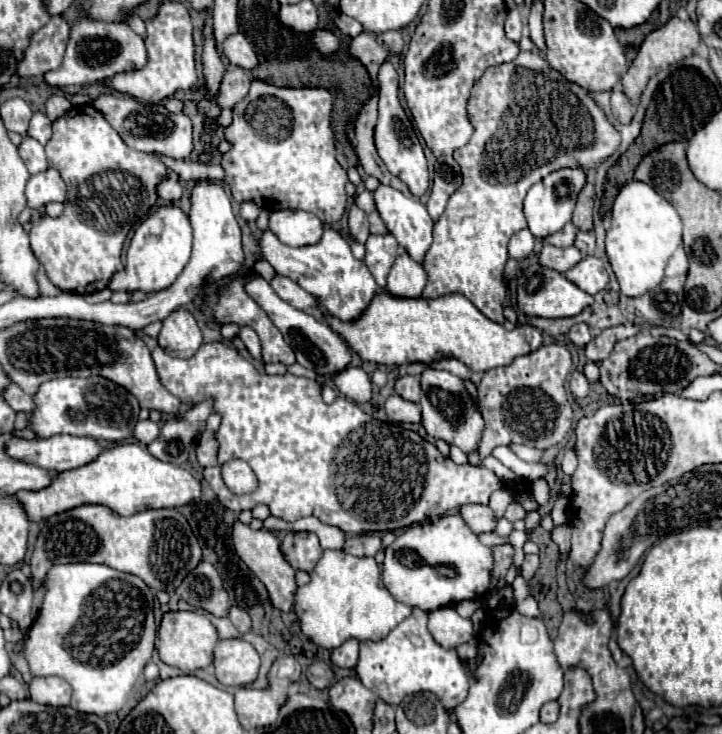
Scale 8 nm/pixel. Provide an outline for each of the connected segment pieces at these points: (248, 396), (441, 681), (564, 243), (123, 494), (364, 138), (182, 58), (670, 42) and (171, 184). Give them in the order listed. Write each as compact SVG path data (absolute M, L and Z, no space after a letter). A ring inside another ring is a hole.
M204 343L190 359L170 357L162 347L156 347L152 351L152 359L160 373L162 385L182 401L200 403L206 397L216 399L214 411L222 415L222 425L218 431L218 465L204 469L204 479L220 503L234 513L252 509L258 503L266 503L272 515L284 521L296 521L312 515L348 535L358 535L368 531L396 531L426 520L434 522L466 503L488 505L490 495L504 489L504 483L494 471L470 463L456 465L450 457L444 457L434 443L426 441L418 433L400 429L396 423L382 423L342 395L330 405L324 403L320 397L320 385L312 379L290 373L274 377L260 373L228 343ZM230 459L242 459L252 467L258 479L256 491L236 495L226 487L222 481L222 465Z
M412 609L410 617L398 623L388 637L380 641L360 641L360 661L356 673L366 689L376 693L388 705L398 705L404 697L414 693L432 693L454 711L468 695L468 675L466 663L458 657L456 649L444 649L438 645L426 629L426 613L422 609Z
M568 223L568 225L566 225L562 231L558 231L558 233L550 235L550 237L546 239L546 243L556 245L556 247L570 247L570 245L574 243L576 233L578 233L578 229L576 229L572 223Z
M124 443L104 449L90 465L62 471L62 477L58 477L54 485L38 493L14 493L14 497L26 509L30 521L42 521L86 503L106 505L118 515L134 515L146 509L188 505L192 499L200 497L200 483L186 469L152 457L144 445Z
M374 95L360 111L358 119L356 119L356 153L358 153L358 159L360 159L360 165L364 167L364 171L368 175L374 175L380 183L384 183L384 177L388 177L388 185L392 187L398 187L402 189L402 193L410 195L410 191L406 189L406 185L398 179L398 177L392 177L388 171L386 171L386 165L382 163L382 159L378 157L376 153L376 147L374 147L374 127L376 127L376 105L378 105L378 97Z
M164 1L158 7L158 13L146 21L146 37L148 63L142 69L116 73L110 77L112 89L126 93L142 103L160 103L172 97L178 89L192 91L196 87L196 63L194 63L194 39L192 39L192 19L184 3L180 1Z
M672 17L664 27L652 31L652 33L644 39L644 43L642 43L636 59L632 61L632 65L630 65L630 69L628 69L628 73L622 77L622 89L624 89L626 97L632 101L632 105L638 105L638 103L640 103L640 95L642 95L642 91L646 89L648 79L650 79L652 75L656 75L662 65L670 65L670 63L674 63L674 61L680 61L682 57L690 57L690 55L696 51L698 43L700 43L698 27L696 27L692 21L680 21L678 17Z
M164 179L160 185L158 185L158 197L164 199L164 201L178 201L182 197L182 185L174 179Z

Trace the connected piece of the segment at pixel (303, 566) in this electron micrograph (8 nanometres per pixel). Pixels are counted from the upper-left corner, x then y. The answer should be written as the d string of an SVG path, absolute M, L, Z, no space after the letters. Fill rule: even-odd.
M286 533L282 539L282 553L294 569L310 573L322 557L322 547L314 533Z

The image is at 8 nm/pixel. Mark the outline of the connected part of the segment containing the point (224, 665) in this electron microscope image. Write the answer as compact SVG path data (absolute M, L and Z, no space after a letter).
M224 639L214 647L212 665L222 685L248 685L258 675L260 657L250 643L242 639Z

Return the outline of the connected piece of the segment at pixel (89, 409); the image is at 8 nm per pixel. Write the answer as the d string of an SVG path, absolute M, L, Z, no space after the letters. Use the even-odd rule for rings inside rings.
M88 377L88 379L52 379L40 385L34 395L36 409L30 415L30 427L42 439L68 433L78 437L94 437L102 441L122 441L128 439L138 421L138 399L122 387L104 379L104 377Z

